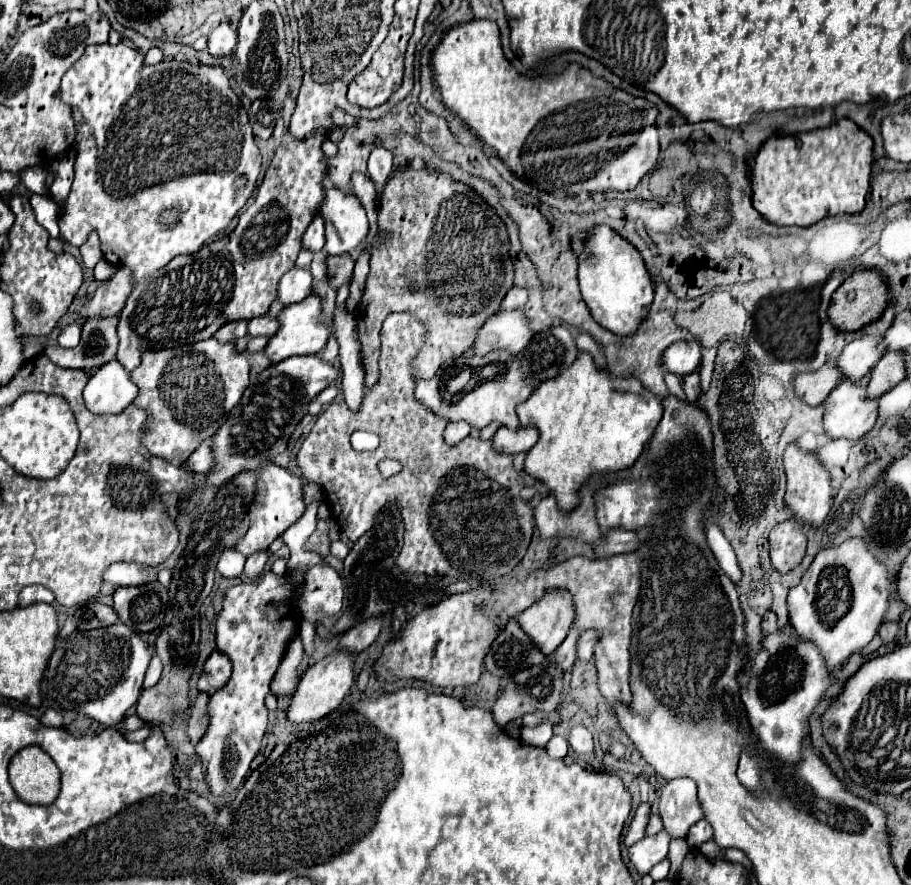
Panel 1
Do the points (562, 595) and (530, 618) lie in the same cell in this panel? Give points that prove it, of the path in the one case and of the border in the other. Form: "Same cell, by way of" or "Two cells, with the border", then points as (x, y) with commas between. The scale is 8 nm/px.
Same cell, by way of (547, 608)

